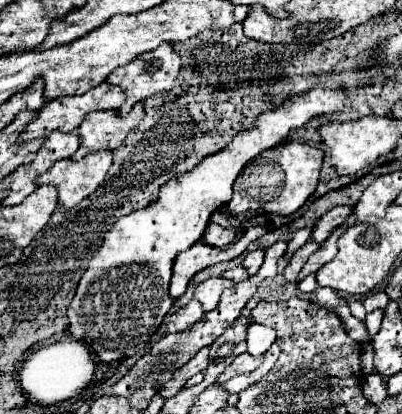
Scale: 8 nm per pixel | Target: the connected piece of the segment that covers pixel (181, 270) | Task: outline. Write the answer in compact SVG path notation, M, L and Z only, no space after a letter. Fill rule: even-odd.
M253 227L253 229L245 231L241 241L231 245L231 247L217 249L217 247L209 247L209 245L203 245L203 243L195 243L187 251L179 253L177 259L175 259L175 265L173 265L173 277L171 277L171 285L169 285L169 295L173 299L181 297L185 293L185 289L187 289L187 283L191 281L191 277L195 273L199 273L201 269L211 267L215 263L235 259L237 255L241 255L247 249L249 243L253 243L255 239L259 239L265 233L267 233L267 229Z

